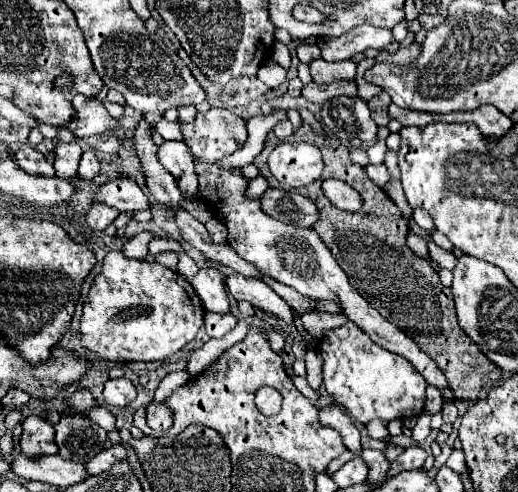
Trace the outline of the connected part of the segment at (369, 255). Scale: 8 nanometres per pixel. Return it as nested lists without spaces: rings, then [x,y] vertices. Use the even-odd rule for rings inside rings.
[[[334,136],[316,138],[316,142],[320,142],[324,172],[316,182],[300,190],[300,194],[314,200],[320,208],[320,220],[314,230],[324,240],[324,244],[332,248],[336,262],[348,274],[350,284],[360,292],[360,296],[386,320],[406,332],[418,344],[418,348],[426,352],[426,356],[430,356],[438,368],[442,368],[456,400],[478,400],[486,388],[500,384],[502,370],[480,352],[474,340],[462,332],[462,328],[458,328],[452,290],[442,286],[438,272],[430,266],[428,260],[418,258],[406,246],[406,220],[402,218],[396,204],[386,196],[386,192],[368,178],[364,168],[350,162],[348,148]],[[328,178],[344,180],[346,184],[354,186],[354,190],[358,190],[358,194],[364,198],[360,212],[338,210],[326,200],[320,184]]]

